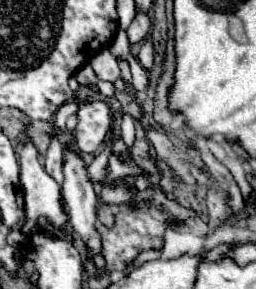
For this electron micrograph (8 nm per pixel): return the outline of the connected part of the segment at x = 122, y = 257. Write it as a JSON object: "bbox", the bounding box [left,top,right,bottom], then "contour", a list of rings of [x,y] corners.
{"bbox":[98,202,180,270],"contour":[[[138,202],[138,206],[122,206],[116,214],[114,226],[98,226],[98,234],[102,238],[102,258],[106,258],[106,270],[126,270],[132,266],[134,258],[144,250],[162,250],[164,244],[164,232],[172,226],[180,226],[180,220],[156,220],[150,216],[152,202]]]}

